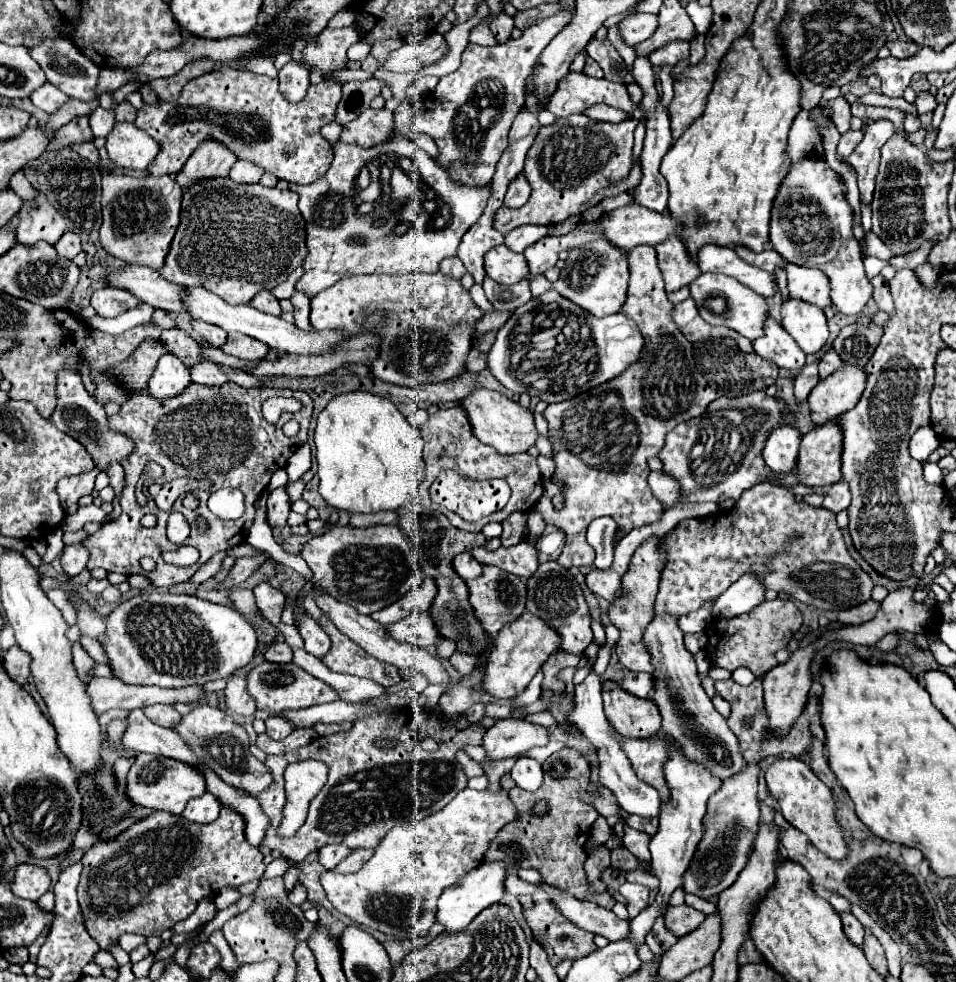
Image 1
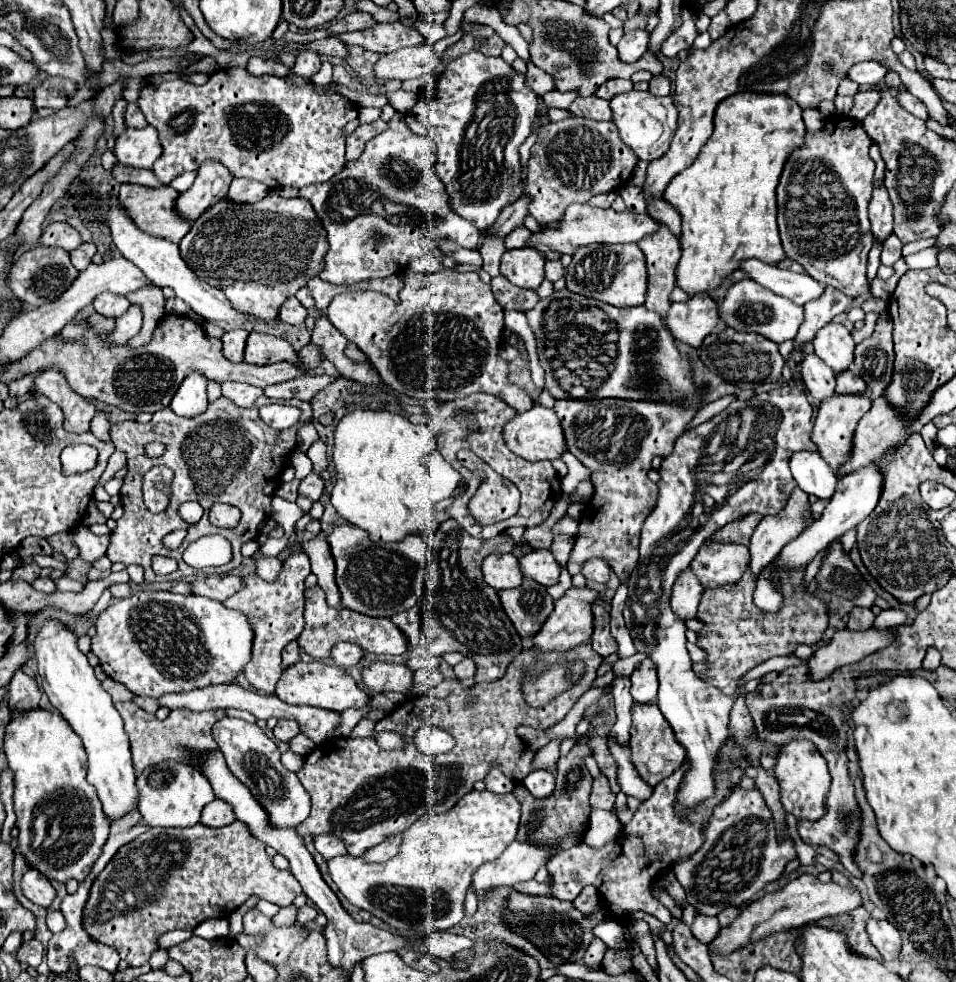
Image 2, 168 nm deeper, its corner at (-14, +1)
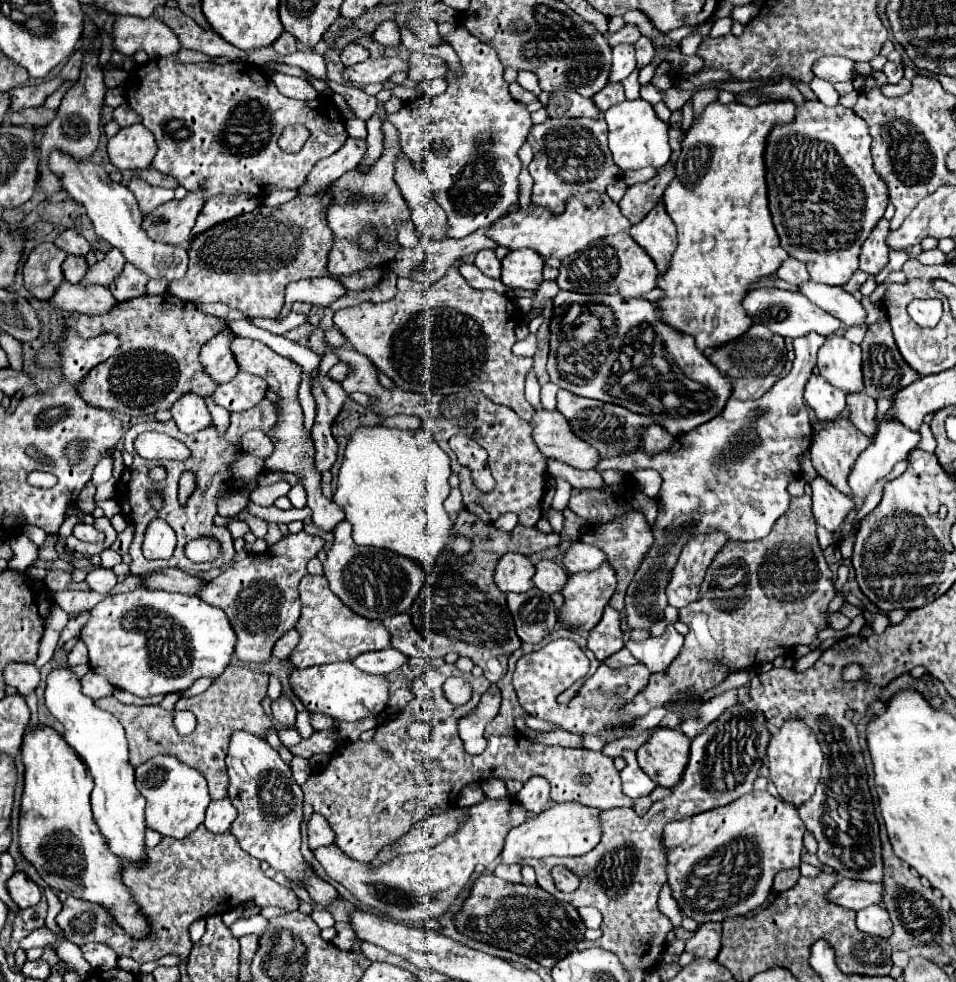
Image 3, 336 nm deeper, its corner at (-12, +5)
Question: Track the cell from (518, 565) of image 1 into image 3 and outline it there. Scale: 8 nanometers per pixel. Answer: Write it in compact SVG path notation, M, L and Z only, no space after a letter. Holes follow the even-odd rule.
M542 558L536 564L536 574L532 578L534 586L538 586L540 590L552 594L552 592L560 592L564 588L564 582L568 580L566 570L562 570L556 562Z

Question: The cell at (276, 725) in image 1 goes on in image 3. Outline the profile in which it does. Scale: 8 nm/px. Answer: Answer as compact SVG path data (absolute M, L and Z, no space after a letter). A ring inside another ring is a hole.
M280 696L276 702L272 702L272 716L282 726L294 726L294 722L296 722L296 708L286 696Z

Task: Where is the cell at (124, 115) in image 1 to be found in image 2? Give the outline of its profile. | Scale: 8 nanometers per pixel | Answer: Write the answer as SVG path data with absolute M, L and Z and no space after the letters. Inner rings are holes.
M130 102L130 104L126 106L124 124L126 124L128 128L142 128L142 126L146 126L146 118L144 118L142 112L138 110L138 104L136 104L136 102Z

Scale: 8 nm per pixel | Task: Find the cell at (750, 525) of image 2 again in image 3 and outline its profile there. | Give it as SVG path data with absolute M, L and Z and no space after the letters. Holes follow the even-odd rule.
M802 494L792 498L790 508L776 520L770 534L756 542L726 542L714 556L712 566L706 570L706 578L700 586L698 600L692 606L680 610L680 622L690 626L684 650L666 668L666 672L656 672L650 676L646 688L642 688L630 702L618 708L624 716L646 716L652 708L660 708L668 702L672 690L680 686L696 686L696 690L710 690L724 682L732 672L760 666L762 662L772 662L778 656L786 656L798 644L814 644L818 632L826 628L826 612L830 600L836 596L834 584L830 580L832 572L824 562L822 548L816 538L816 520L812 514L810 496ZM732 582L748 582L744 588L732 588Z

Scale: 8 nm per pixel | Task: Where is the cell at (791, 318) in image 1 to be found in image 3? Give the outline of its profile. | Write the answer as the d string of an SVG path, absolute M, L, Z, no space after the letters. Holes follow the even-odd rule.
M830 334L818 350L820 374L844 392L864 390L860 346L840 334Z

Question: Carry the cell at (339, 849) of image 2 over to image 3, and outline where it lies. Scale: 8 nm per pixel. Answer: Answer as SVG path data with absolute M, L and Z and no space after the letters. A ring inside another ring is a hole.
M312 814L310 822L308 822L308 844L312 850L316 850L320 846L334 844L332 828L328 826L328 822L320 814Z

